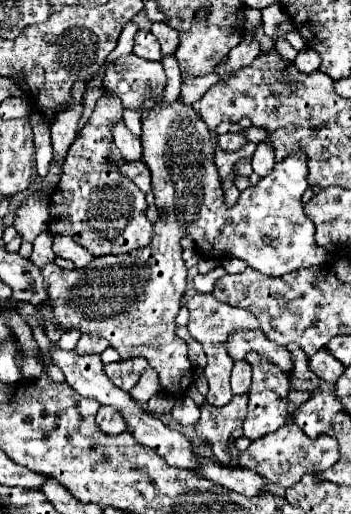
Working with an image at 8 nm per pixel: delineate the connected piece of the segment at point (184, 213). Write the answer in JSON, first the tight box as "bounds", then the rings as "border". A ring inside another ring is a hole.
{"bounds":[41,55,327,395],"border":[[[123,55],[115,61],[111,61],[103,75],[103,87],[109,89],[115,97],[121,99],[125,109],[139,109],[145,101],[145,97],[155,99],[155,107],[145,111],[141,117],[143,133],[143,161],[151,169],[153,175],[153,193],[155,193],[155,205],[161,211],[161,219],[155,223],[155,243],[151,247],[131,251],[125,255],[105,255],[95,257],[85,269],[61,269],[55,263],[49,263],[45,269],[41,269],[43,277],[47,279],[47,291],[51,295],[51,311],[53,317],[67,329],[77,329],[81,333],[99,335],[105,337],[121,355],[121,359],[133,359],[143,357],[149,361],[149,365],[159,373],[161,389],[167,395],[181,395],[187,391],[187,387],[193,381],[193,367],[189,361],[189,349],[183,339],[175,335],[175,315],[179,311],[181,297],[185,293],[187,283],[187,267],[181,259],[181,237],[191,237],[195,241],[195,247],[199,253],[209,257],[237,257],[243,259],[249,267],[257,269],[265,275],[285,275],[289,271],[311,267],[311,265],[323,265],[327,261],[327,251],[315,243],[315,227],[313,221],[303,211],[303,193],[309,187],[307,185],[307,159],[305,155],[295,153],[285,158],[282,162],[275,163],[271,173],[262,178],[255,186],[247,188],[240,193],[235,207],[225,205],[225,193],[219,179],[219,171],[213,161],[213,141],[211,131],[205,121],[201,121],[201,115],[193,109],[193,105],[183,103],[183,99],[175,99],[173,103],[163,103],[163,91],[167,85],[165,67],[159,61],[147,61],[137,55]],[[263,235],[271,237],[271,245],[263,243]]]}

